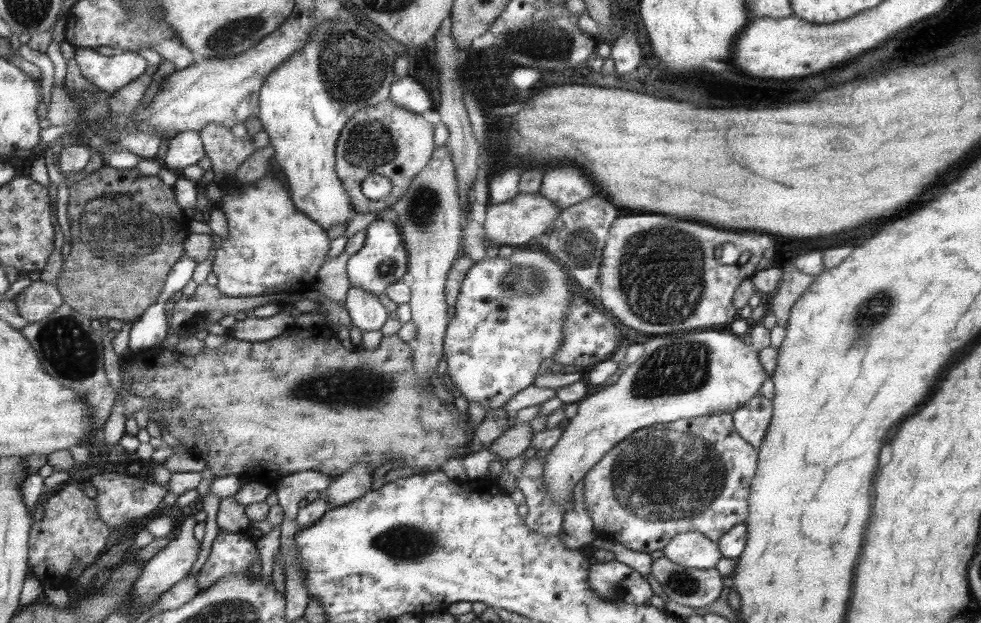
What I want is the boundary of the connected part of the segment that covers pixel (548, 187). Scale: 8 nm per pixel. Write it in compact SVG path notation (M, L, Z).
M547 166L538 194L563 210L589 197L595 197L597 186L575 166Z

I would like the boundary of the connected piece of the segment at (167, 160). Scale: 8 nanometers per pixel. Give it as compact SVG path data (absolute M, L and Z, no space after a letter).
M186 130L171 138L162 166L171 170L181 170L187 166L199 165L206 155L200 132Z

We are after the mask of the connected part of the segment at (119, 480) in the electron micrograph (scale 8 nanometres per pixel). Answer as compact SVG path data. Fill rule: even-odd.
M106 472L96 474L92 478L92 484L97 488L98 495L95 498L98 502L99 514L111 528L129 526L141 518L147 518L150 512L155 512L162 501L170 500L170 486L157 483L149 483L141 479L126 475L124 472Z

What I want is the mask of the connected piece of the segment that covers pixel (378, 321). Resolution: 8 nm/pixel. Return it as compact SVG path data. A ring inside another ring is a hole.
M349 288L342 304L350 316L350 324L361 332L379 330L387 320L387 311L379 304L378 298L357 288Z

